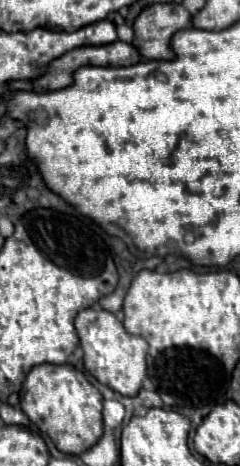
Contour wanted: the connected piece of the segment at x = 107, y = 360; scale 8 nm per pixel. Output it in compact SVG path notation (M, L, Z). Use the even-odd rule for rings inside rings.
M82 310L76 316L76 330L80 346L84 350L84 368L104 386L112 388L122 396L136 396L146 378L146 352L148 342L140 336L132 336L124 330L122 322L104 310Z

